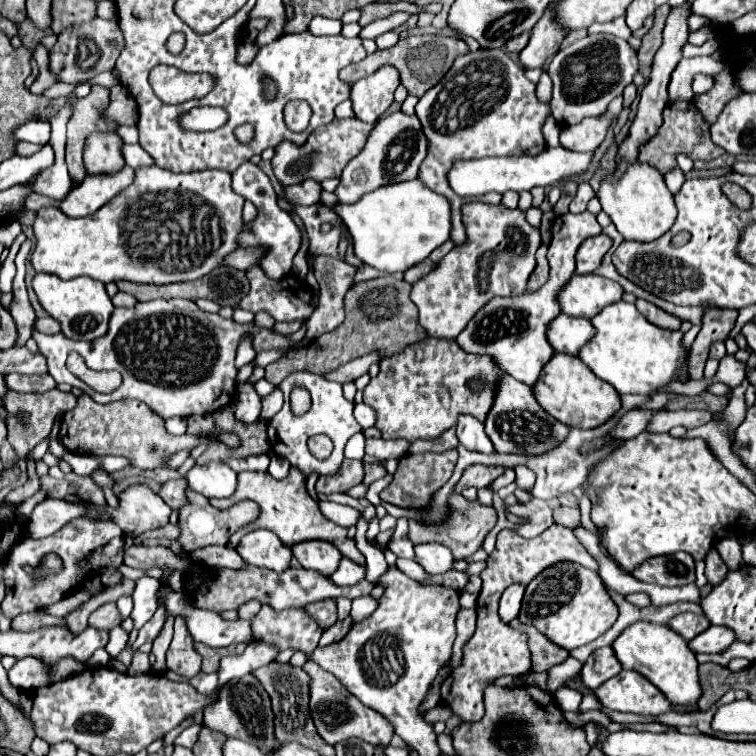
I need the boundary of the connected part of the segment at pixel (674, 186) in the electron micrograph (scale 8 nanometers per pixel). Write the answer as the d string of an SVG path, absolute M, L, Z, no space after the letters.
M675 168L675 172L665 174L665 182L667 182L667 188L669 188L673 194L677 194L679 188L681 188L681 184L685 182L685 176L683 176L683 172L681 172L679 168Z

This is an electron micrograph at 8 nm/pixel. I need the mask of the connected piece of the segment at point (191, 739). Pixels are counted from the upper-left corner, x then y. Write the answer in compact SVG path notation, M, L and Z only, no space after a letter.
M193 724L189 728L185 728L177 738L175 738L175 746L183 746L183 748L191 748L197 742L197 734L199 734L199 724Z

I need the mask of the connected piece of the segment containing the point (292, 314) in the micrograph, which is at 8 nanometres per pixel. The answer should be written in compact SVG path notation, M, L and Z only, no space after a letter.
M247 268L247 276L249 276L249 294L241 300L241 304L237 304L237 308L243 308L243 310L251 310L253 314L261 312L261 310L267 310L277 322L293 322L293 320L299 320L299 322L305 322L311 312L315 310L315 296L313 296L313 290L309 288L307 282L301 282L299 278L295 278L293 274L287 274L283 276L281 280L269 280L263 272L263 268Z

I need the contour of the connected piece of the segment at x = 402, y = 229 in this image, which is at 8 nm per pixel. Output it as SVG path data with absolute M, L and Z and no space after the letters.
M419 178L381 186L355 204L339 204L335 212L349 230L355 256L363 264L387 274L405 272L423 262L437 246L449 240L451 232L449 200L429 190Z

